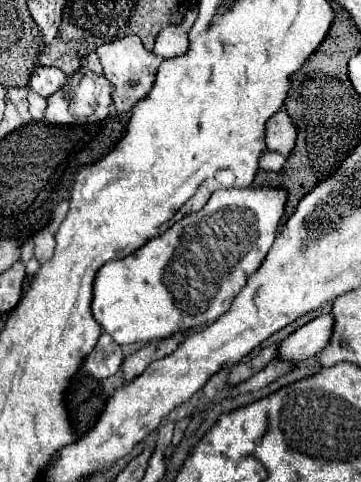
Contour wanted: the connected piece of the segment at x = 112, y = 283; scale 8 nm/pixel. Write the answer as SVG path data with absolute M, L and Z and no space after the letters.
M270 187L216 191L206 203L204 211L184 217L164 235L150 239L136 253L120 261L108 261L100 269L94 281L94 301L92 301L92 313L96 321L120 345L160 341L178 331L214 323L220 315L224 315L230 309L234 297L246 285L244 273L246 277L252 275L260 267L260 255L262 261L268 255L278 235L278 223L284 213L284 203L286 203L284 191L272 191Z

